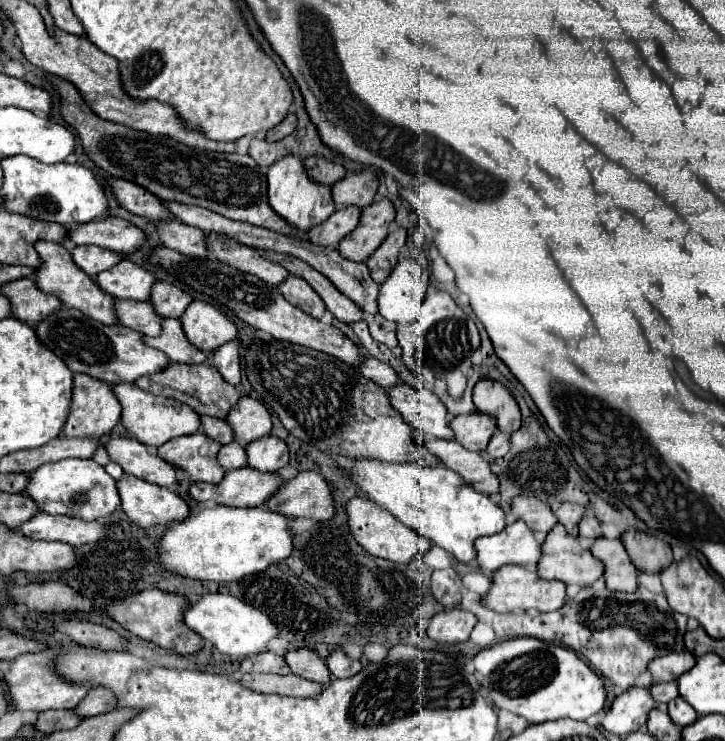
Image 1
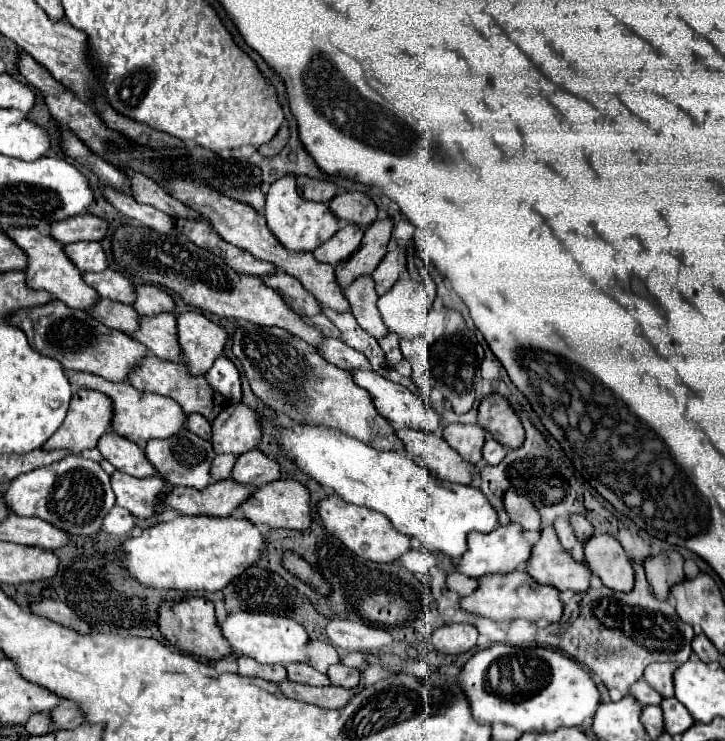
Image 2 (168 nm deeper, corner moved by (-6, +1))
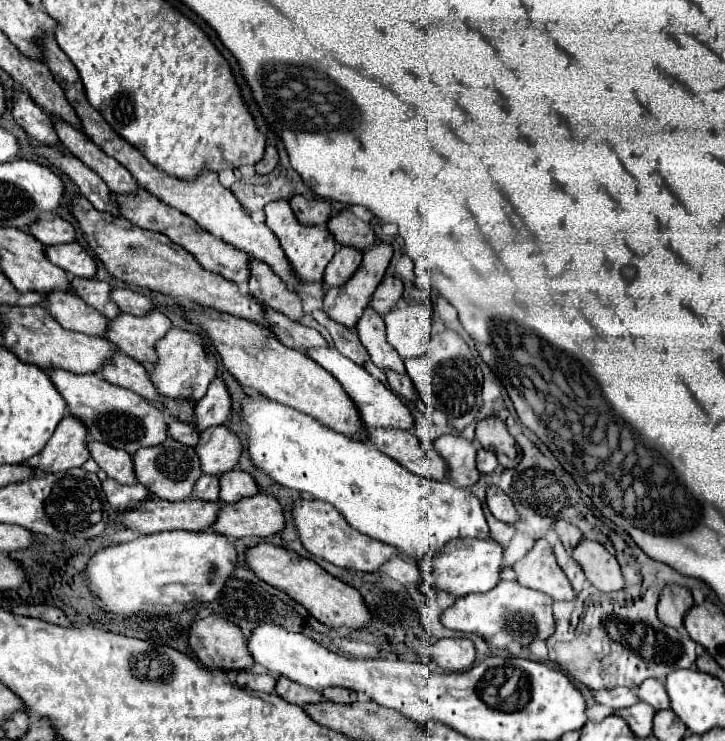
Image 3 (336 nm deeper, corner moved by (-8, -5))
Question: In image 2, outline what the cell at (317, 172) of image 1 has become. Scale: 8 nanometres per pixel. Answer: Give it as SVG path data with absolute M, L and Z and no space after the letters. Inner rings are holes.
M298 178L298 192L306 200L318 200L318 202L330 202L336 194L338 186L330 180L316 180L316 178Z

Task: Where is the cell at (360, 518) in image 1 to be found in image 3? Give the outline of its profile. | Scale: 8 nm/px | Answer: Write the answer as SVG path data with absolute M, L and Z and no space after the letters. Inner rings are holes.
M304 498L296 500L292 506L292 518L294 518L294 528L298 532L302 546L312 556L328 560L330 564L338 564L340 568L376 572L384 562L388 562L398 552L396 548L350 528L348 522L340 516L340 512L336 512L336 508L332 508L332 504L326 504L320 500L304 500Z

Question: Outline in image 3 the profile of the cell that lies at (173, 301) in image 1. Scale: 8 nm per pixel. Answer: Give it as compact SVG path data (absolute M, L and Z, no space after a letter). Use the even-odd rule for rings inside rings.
M112 288L110 300L116 302L116 306L120 308L120 312L126 312L126 314L144 316L146 312L152 310L152 302L150 302L144 294L136 294L136 292L132 292L132 290Z

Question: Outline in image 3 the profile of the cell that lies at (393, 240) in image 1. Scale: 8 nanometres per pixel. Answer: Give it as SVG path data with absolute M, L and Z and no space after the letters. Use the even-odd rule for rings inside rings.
M386 276L386 278L380 282L380 286L376 288L370 306L372 306L380 316L384 316L384 314L388 314L392 308L396 308L398 300L402 298L402 290L404 290L404 286L402 286L402 280L400 280L400 278L396 278L396 276Z

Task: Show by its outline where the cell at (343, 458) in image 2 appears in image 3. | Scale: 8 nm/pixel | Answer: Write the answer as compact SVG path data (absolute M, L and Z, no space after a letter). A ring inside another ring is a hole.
M246 390L240 408L242 422L248 426L246 440L252 464L280 486L332 504L358 532L418 560L434 556L454 538L488 538L482 504L468 488L416 476L368 442L330 430L312 416L262 394Z

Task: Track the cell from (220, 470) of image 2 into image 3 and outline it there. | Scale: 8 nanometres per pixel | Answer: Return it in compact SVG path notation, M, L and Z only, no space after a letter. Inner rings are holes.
M200 476L196 482L196 488L192 492L192 498L204 500L204 502L216 502L218 500L218 478L216 476Z

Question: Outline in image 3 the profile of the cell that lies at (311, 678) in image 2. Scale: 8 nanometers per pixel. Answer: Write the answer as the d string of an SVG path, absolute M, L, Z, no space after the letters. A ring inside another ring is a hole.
M278 678L276 680L276 690L274 690L280 698L288 700L290 704L296 704L296 706L304 706L304 704L318 704L322 702L322 694L312 690L312 688L306 688L306 686L300 686L300 684L294 684L292 680L288 678Z

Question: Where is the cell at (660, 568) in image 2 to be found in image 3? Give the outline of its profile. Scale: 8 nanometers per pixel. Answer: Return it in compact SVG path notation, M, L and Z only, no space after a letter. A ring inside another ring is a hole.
M666 586L660 594L658 616L662 624L668 624L670 628L682 628L684 616L690 606L694 606L690 590L682 586Z

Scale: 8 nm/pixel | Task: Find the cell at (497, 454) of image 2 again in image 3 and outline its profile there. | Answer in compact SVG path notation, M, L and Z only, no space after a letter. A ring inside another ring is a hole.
M478 448L476 466L478 466L480 474L492 474L498 468L498 460L496 460L496 456L492 452L488 452L484 448Z

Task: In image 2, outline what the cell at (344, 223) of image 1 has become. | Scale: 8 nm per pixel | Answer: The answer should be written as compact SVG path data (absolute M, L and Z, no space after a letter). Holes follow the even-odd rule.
M346 224L342 230L338 230L332 238L328 238L326 242L322 242L322 246L318 246L318 250L314 250L314 258L318 262L326 262L326 264L338 264L340 260L346 260L358 246L362 240L362 228L360 226L350 226Z

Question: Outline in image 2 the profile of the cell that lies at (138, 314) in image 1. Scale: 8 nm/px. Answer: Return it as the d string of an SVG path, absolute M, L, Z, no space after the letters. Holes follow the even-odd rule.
M100 298L98 304L90 310L90 314L96 320L100 320L102 324L106 324L108 328L122 330L126 334L130 334L130 332L134 334L134 330L138 330L138 318L140 318L140 314L130 304L110 302L106 298Z

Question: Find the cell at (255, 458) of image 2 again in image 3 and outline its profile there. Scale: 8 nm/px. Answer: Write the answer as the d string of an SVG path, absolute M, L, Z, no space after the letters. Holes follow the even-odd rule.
M234 468L220 476L220 500L222 502L232 504L232 502L238 502L240 498L256 496L256 494L258 494L258 486L250 474Z

